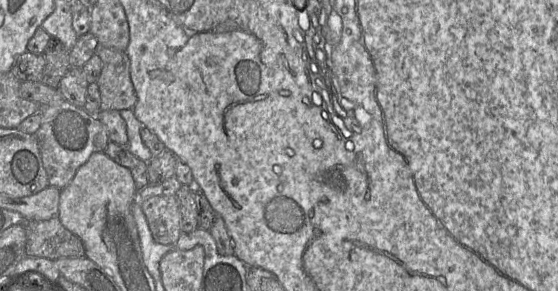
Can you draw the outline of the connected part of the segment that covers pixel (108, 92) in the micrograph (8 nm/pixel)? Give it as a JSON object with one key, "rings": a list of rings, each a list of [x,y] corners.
{"rings":[[[98,44],[95,52],[102,61],[97,80],[101,111],[134,108],[137,95],[130,77],[130,60],[125,51]]]}

